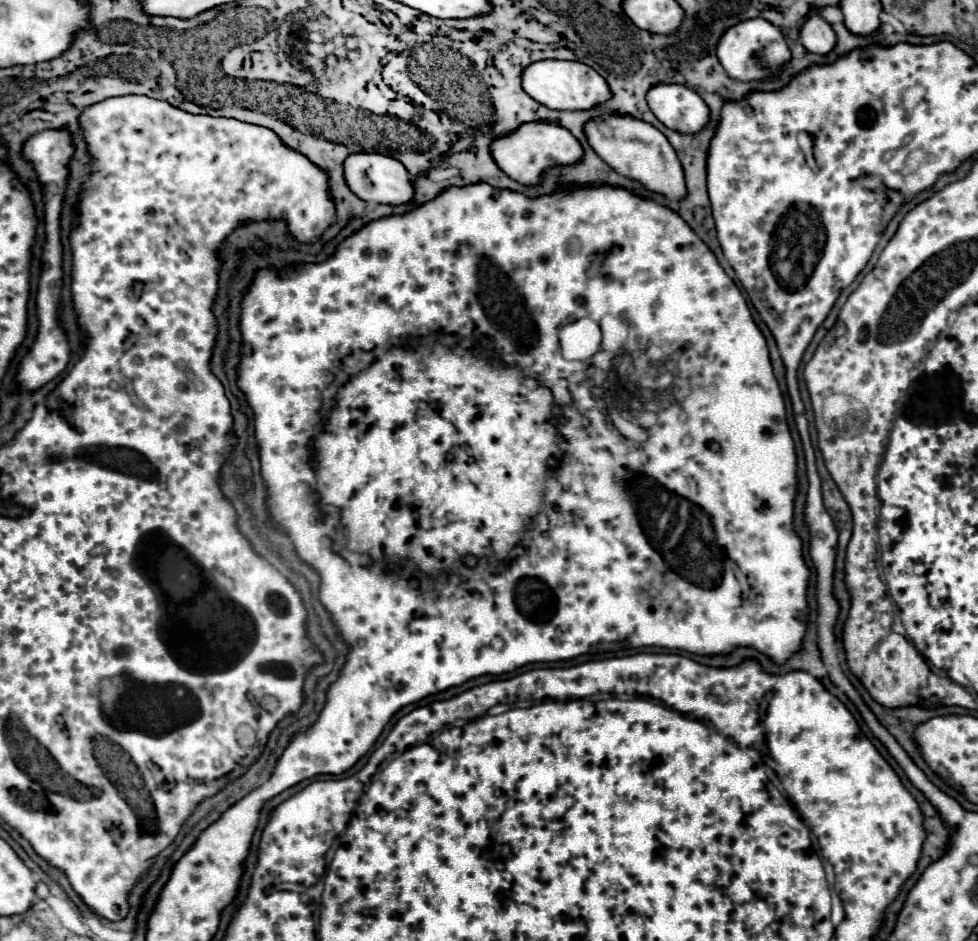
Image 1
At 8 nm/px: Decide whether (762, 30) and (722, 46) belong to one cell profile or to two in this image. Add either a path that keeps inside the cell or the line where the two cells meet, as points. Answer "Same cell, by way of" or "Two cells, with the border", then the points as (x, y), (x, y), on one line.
Same cell, by way of (754, 32)

